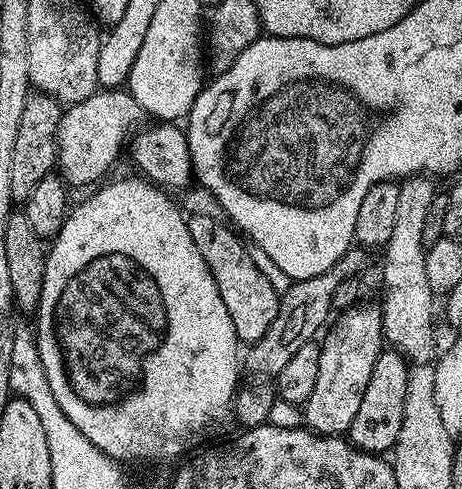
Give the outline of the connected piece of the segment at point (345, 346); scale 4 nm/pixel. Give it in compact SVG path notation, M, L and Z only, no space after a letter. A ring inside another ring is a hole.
M357 304L341 311L337 315L338 323L325 331L326 339L321 339L322 351L316 384L312 388L312 396L308 396L304 404L305 425L315 434L342 436L349 431L352 420L360 409L364 388L368 388L368 380L372 377L372 364L376 364L376 360L382 355L382 307L378 304L366 305Z

